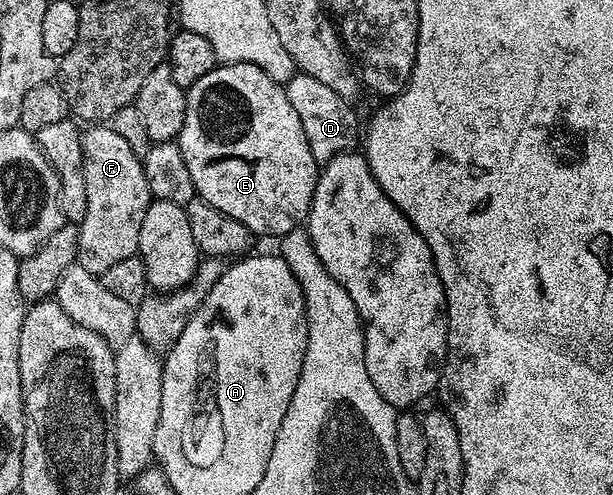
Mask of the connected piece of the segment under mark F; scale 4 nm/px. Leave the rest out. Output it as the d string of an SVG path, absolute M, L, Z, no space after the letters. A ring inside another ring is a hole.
M105 123L94 124L84 130L81 142L83 143L83 179L87 183L87 215L83 215L83 219L79 222L76 264L99 275L115 263L120 263L122 259L138 256L139 231L143 228L143 218L147 216L149 202L154 198L147 187L147 175L142 158L131 151L127 140L112 127Z

